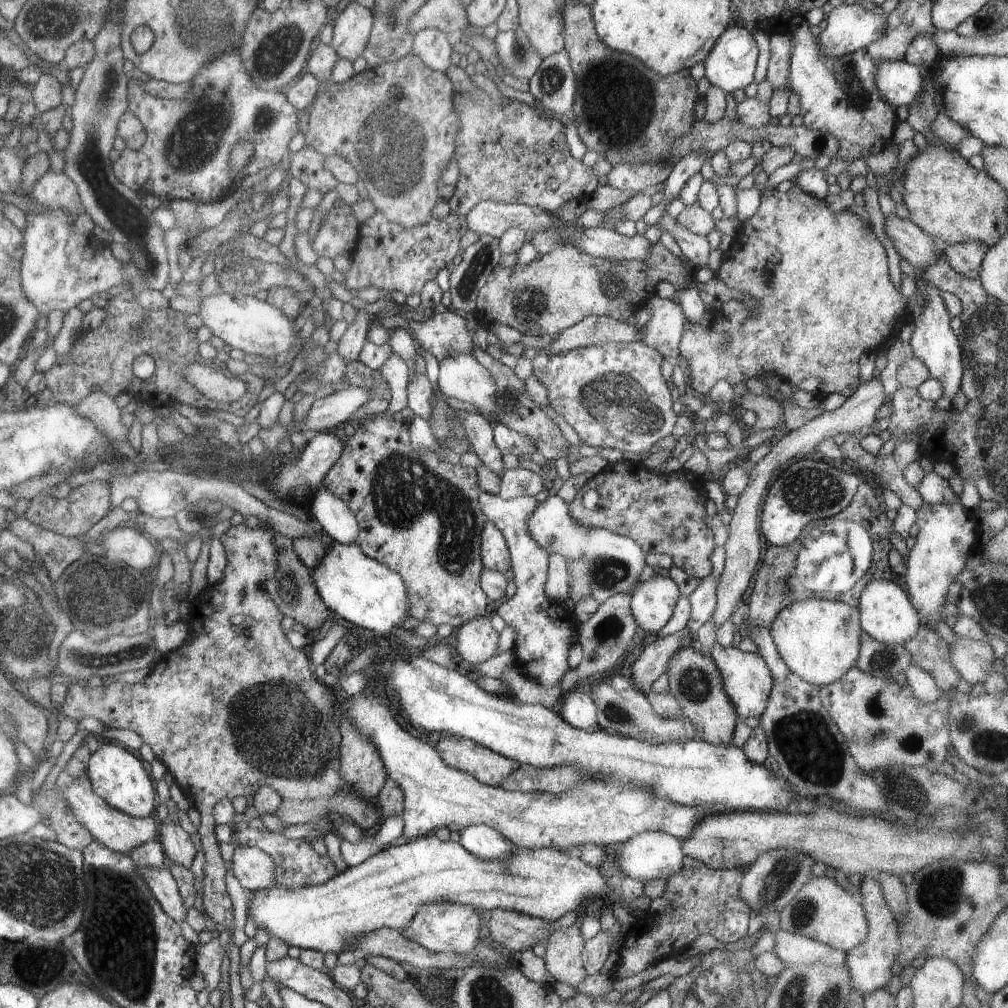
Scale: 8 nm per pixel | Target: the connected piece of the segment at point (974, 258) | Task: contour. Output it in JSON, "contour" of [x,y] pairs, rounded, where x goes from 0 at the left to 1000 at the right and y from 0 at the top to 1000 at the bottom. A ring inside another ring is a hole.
{"contour":[[[958,239],[939,243],[937,253],[939,261],[950,272],[958,276],[970,277],[976,253],[981,246],[978,241]]]}

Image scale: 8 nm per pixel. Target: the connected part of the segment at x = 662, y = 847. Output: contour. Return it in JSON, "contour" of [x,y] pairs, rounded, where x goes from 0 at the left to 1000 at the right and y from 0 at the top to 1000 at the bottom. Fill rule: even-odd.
{"contour":[[[639,824],[620,836],[608,837],[604,843],[610,848],[610,855],[621,869],[638,876],[649,872],[662,872],[673,867],[682,851],[676,832],[653,824]]]}

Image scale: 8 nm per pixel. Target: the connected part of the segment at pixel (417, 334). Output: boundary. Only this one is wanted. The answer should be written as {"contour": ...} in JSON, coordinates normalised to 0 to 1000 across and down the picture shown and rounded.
{"contour":[[[443,306],[441,310],[436,312],[427,311],[427,315],[421,319],[405,319],[405,328],[409,331],[411,337],[415,339],[415,344],[418,348],[425,347],[436,360],[441,355],[446,354],[447,350],[469,351],[471,342],[468,338],[468,333],[466,333],[464,327],[462,327],[460,313],[456,312],[456,310],[451,310]]]}

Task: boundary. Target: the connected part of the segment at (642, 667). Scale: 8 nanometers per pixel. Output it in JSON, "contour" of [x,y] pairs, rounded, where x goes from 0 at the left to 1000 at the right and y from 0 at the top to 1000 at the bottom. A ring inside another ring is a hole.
{"contour":[[[682,621],[659,633],[653,632],[650,637],[643,639],[627,659],[624,674],[627,681],[640,689],[645,687],[647,678],[662,664],[667,650],[679,639],[678,633],[685,629]]]}

